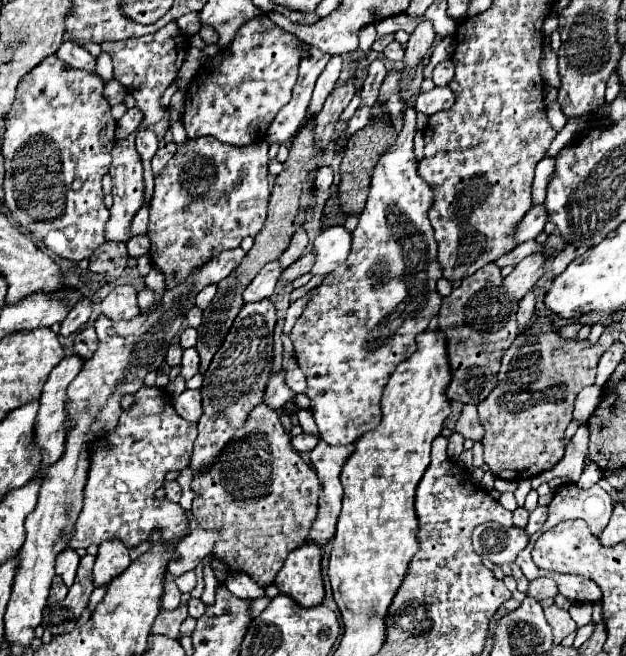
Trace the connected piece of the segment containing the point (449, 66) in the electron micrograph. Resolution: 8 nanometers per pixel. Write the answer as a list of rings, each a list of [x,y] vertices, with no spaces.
[[[445,59],[443,63],[437,63],[435,69],[433,69],[433,83],[441,85],[441,87],[447,85],[453,79],[453,69],[455,69],[455,65],[453,65],[451,59]]]

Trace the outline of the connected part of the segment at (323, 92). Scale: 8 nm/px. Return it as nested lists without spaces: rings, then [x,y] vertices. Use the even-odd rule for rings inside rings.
[[[333,55],[325,67],[325,71],[319,75],[317,79],[317,85],[315,85],[315,91],[313,91],[313,97],[311,97],[311,105],[309,105],[309,115],[317,115],[325,103],[325,97],[331,93],[331,89],[335,87],[337,79],[339,79],[339,73],[341,73],[341,61],[343,57],[341,55]]]

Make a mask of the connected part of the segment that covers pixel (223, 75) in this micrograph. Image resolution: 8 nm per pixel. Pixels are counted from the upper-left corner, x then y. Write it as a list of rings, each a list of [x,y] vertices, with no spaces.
[[[267,15],[253,17],[237,31],[229,49],[221,49],[199,67],[187,87],[183,125],[189,139],[211,135],[243,147],[265,137],[277,111],[289,103],[299,69],[299,39],[277,27]]]

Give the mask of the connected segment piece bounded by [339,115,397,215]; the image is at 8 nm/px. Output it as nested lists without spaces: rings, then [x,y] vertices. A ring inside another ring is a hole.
[[[379,115],[369,121],[367,127],[357,131],[357,135],[351,135],[347,139],[347,147],[343,151],[343,161],[341,161],[341,183],[339,183],[339,201],[341,207],[347,215],[361,213],[367,201],[367,189],[369,189],[369,179],[373,173],[373,167],[379,159],[379,155],[395,141],[397,131],[393,131],[393,125],[389,123],[387,115]]]

